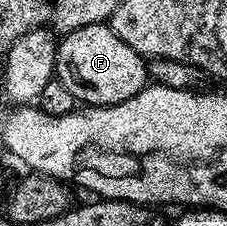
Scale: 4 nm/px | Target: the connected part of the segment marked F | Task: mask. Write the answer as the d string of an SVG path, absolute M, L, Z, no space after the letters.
M106 23L80 27L58 41L54 76L72 91L75 102L83 101L86 107L105 107L132 99L148 84L147 62Z

